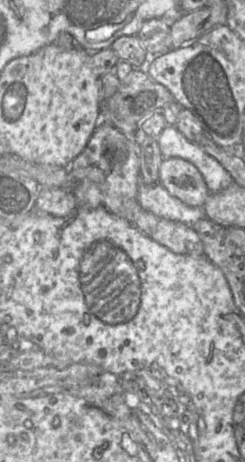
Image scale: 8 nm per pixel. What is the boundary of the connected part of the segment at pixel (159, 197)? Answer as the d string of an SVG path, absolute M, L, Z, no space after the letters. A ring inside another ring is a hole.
M140 182L137 200L144 210L160 218L182 222L188 226L206 218L202 207L191 207L184 204L170 195L160 183L145 185Z

